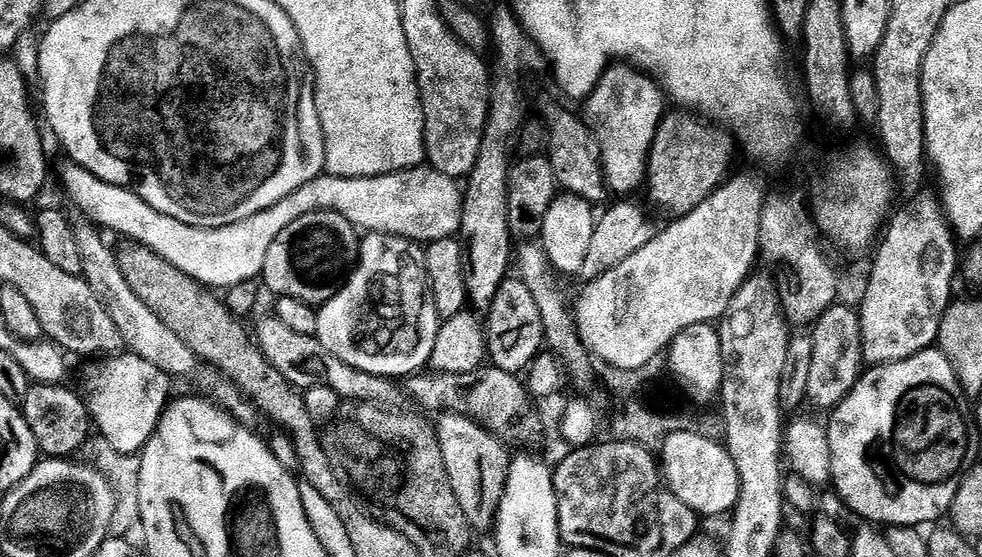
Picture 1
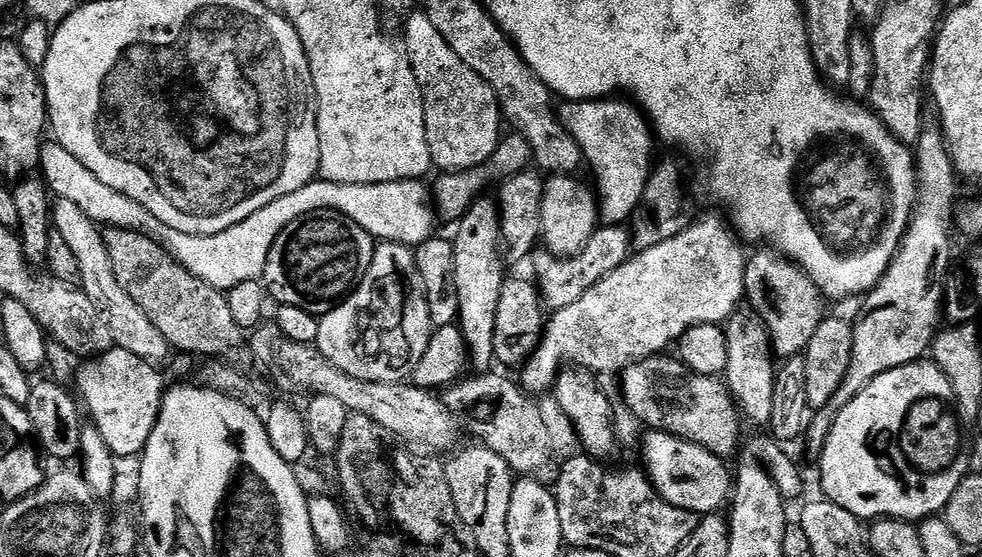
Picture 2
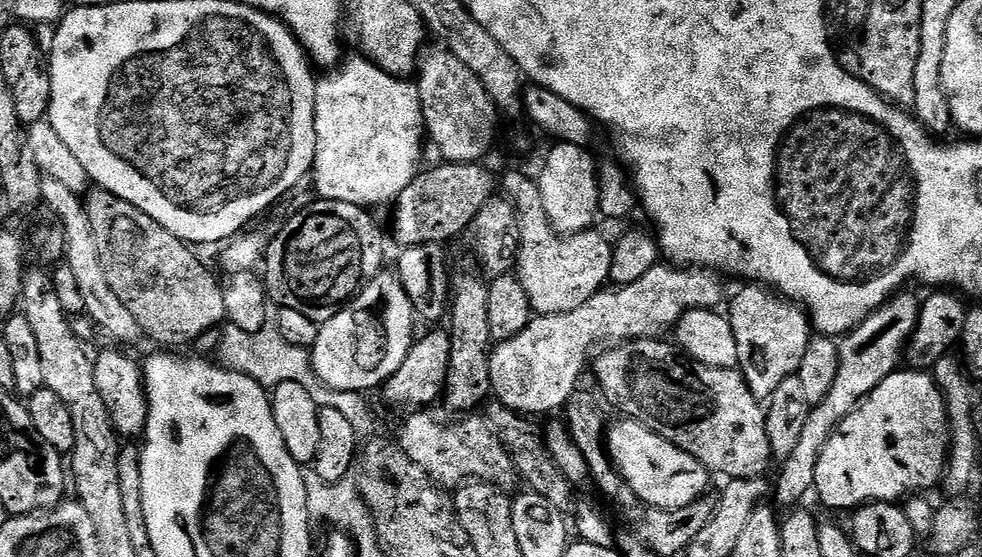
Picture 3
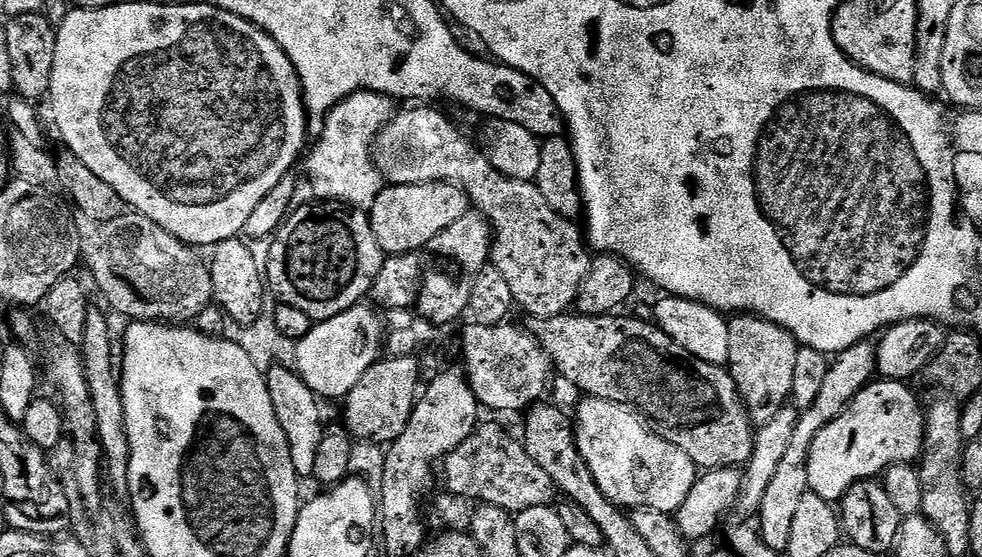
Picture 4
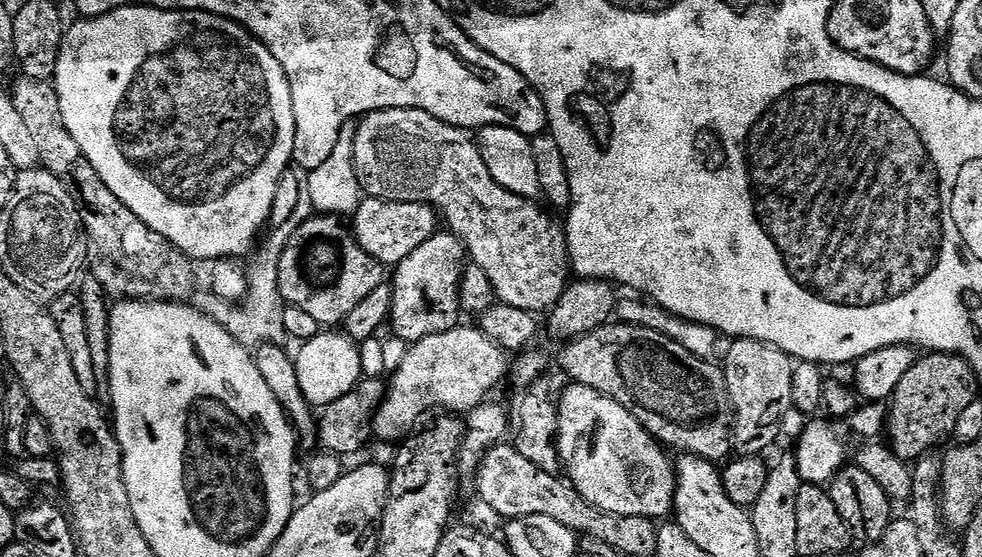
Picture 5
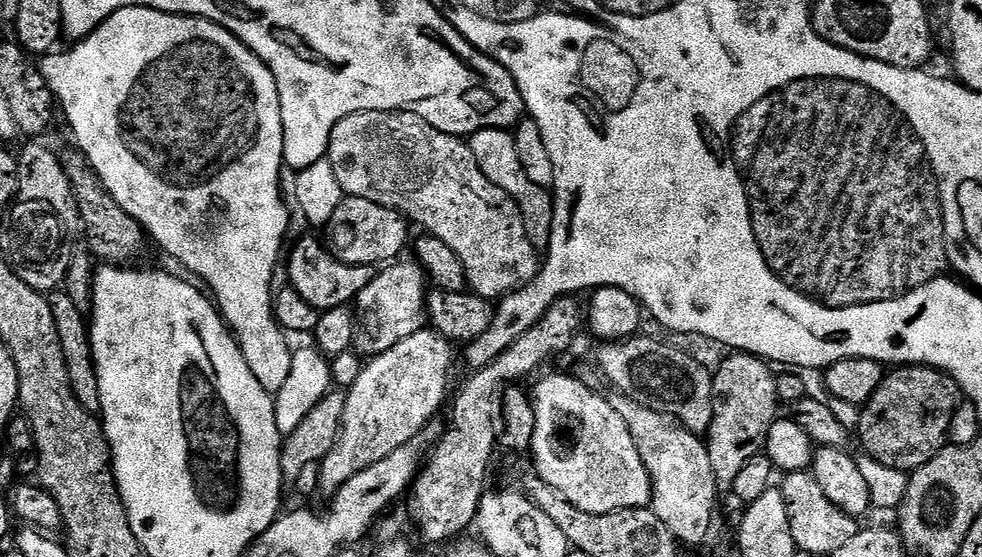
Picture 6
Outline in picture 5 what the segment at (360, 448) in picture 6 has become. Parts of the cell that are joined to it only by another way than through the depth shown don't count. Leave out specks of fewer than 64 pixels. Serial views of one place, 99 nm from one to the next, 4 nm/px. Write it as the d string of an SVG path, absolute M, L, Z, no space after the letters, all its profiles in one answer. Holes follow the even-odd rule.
M464 327L430 334L407 349L392 381L387 381L383 399L372 417L370 432L373 437L399 442L421 423L419 420L427 412L447 410L452 414L466 414L491 397L488 395L506 376L505 353L479 327Z

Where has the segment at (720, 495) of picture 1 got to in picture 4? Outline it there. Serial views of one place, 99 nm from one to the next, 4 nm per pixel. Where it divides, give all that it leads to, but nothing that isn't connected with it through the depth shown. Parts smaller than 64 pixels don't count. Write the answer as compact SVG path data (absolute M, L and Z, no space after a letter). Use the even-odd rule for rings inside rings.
M589 396L574 412L576 445L598 482L598 490L625 510L650 508L675 514L692 492L698 479L695 462L678 446L657 436L631 408Z

